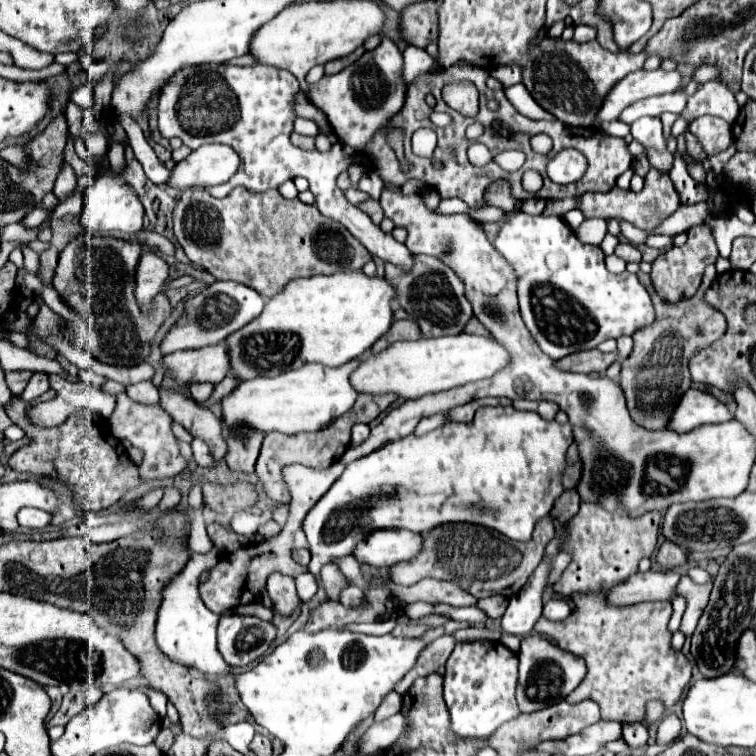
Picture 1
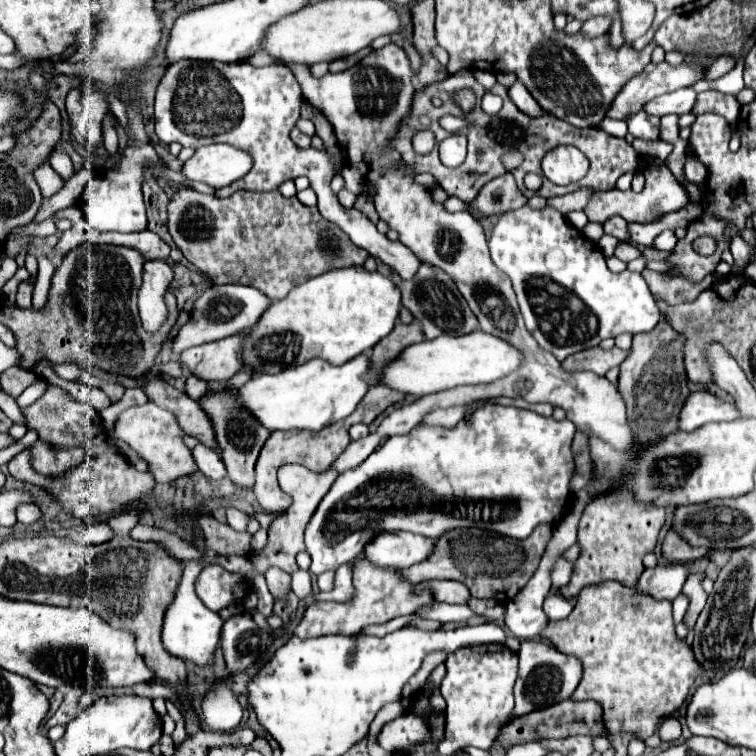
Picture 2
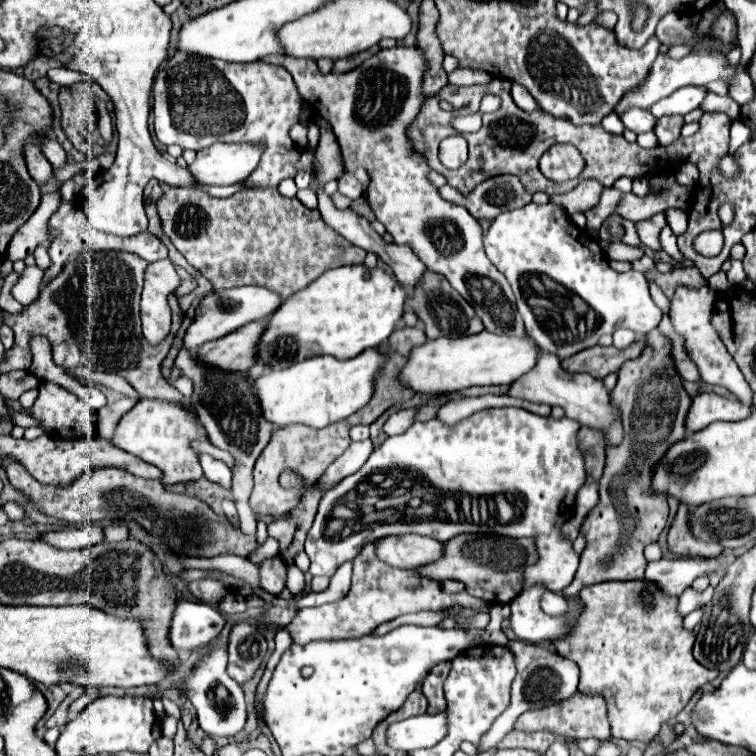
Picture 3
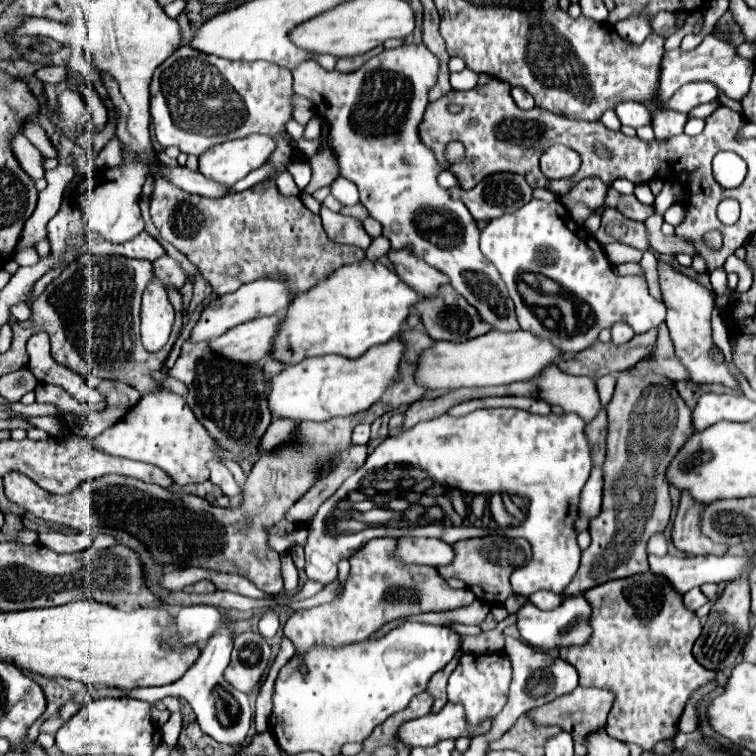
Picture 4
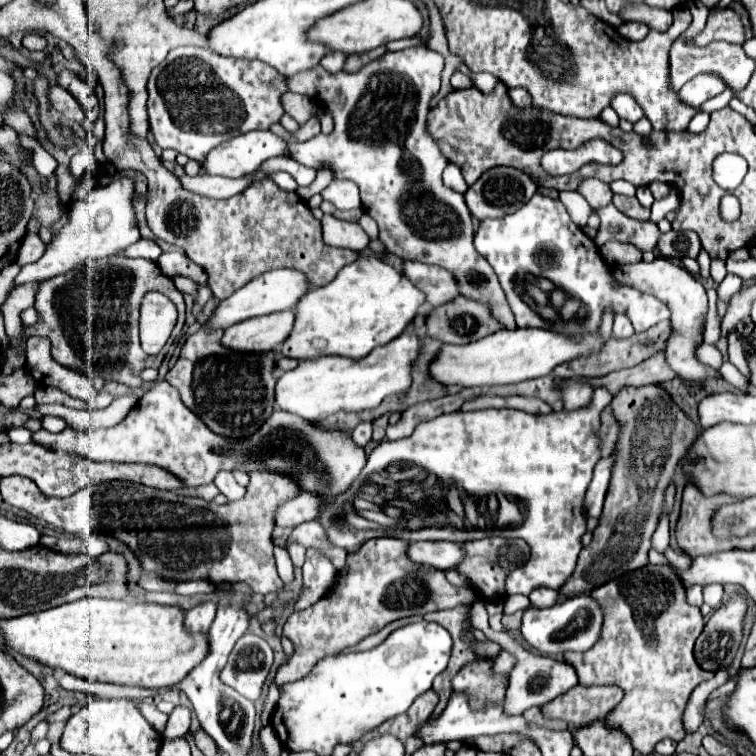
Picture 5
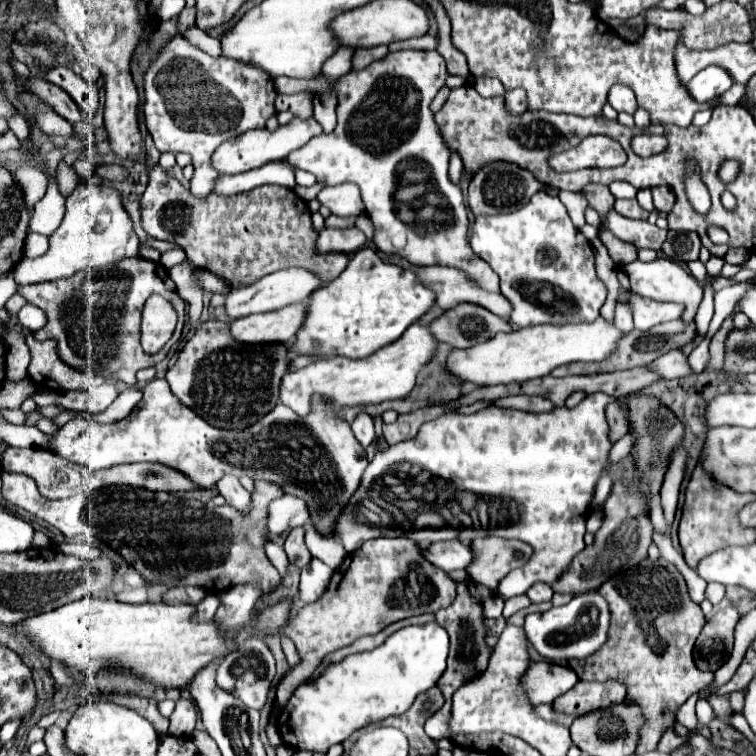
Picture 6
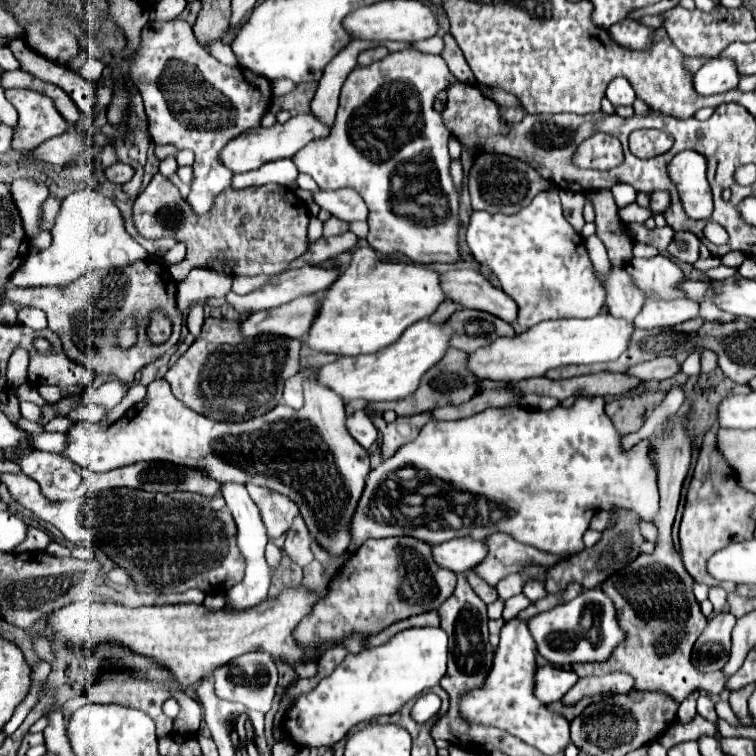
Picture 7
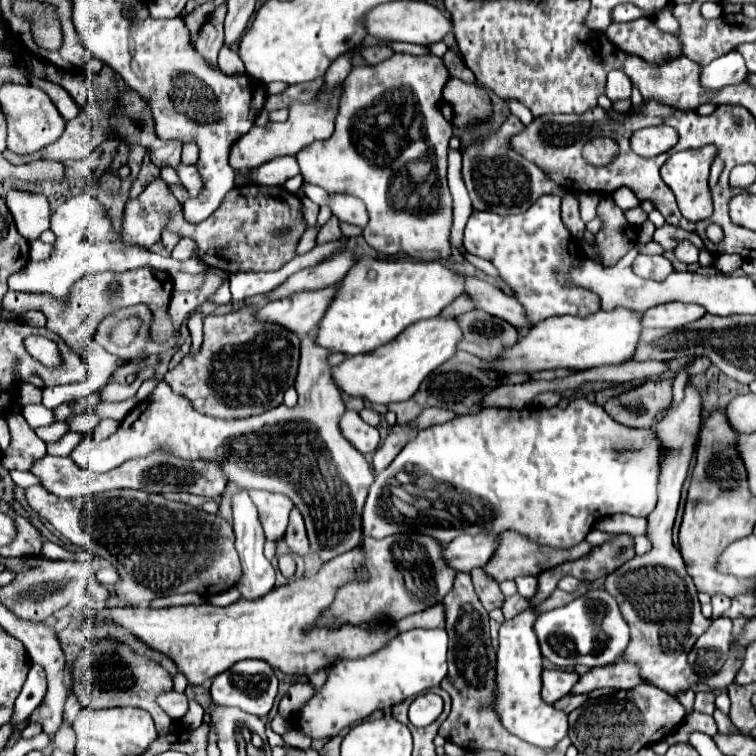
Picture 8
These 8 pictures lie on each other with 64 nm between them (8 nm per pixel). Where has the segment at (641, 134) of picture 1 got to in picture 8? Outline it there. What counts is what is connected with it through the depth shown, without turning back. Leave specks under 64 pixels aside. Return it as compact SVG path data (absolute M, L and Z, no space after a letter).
M612 70L608 74L608 82L606 82L606 96L616 102L616 100L626 100L632 94L632 82L630 78L620 72L620 70Z

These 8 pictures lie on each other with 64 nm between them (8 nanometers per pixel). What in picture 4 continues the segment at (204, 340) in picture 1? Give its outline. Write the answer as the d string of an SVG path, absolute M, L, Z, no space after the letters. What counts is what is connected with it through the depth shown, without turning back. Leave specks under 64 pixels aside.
M256 280L250 284L240 286L236 292L230 292L226 296L216 296L200 314L200 320L196 322L190 340L192 342L204 342L204 340L212 340L222 336L224 332L228 332L230 328L244 324L246 320L254 320L254 318L262 318L262 316L270 316L270 314L282 314L286 310L286 306L290 304L290 292L288 288L278 282L278 280Z

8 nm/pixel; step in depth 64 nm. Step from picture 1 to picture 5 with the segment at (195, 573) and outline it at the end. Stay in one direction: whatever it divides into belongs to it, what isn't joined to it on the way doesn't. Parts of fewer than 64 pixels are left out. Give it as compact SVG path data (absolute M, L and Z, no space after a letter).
M206 602L206 604L200 604L192 610L186 612L184 616L184 628L188 632L202 632L206 634L210 630L210 624L214 622L214 616L216 616L216 604L212 602Z

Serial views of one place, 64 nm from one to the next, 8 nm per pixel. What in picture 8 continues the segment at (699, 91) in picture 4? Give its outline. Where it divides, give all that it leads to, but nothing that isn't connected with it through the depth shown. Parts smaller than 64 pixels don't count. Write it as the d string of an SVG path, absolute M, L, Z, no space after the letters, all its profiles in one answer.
M728 52L710 64L702 66L700 72L700 84L706 90L720 90L724 86L738 84L746 78L748 70L744 64L744 58L738 52Z

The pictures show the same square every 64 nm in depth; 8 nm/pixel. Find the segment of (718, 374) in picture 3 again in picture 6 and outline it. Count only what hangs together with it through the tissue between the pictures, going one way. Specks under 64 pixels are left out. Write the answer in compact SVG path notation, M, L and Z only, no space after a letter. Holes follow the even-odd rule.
M658 256L654 262L631 262L617 270L617 278L625 290L636 292L640 296L648 296L654 300L662 300L662 302L678 302L684 304L684 312L682 312L682 320L684 322L692 322L696 316L696 310L702 302L704 296L704 288L696 282L694 276L690 276L684 268L680 268L676 262L672 262L670 258ZM670 350L658 360L652 362L652 368L660 372L664 378L684 378L692 376L692 368L688 364L688 356L682 350Z

